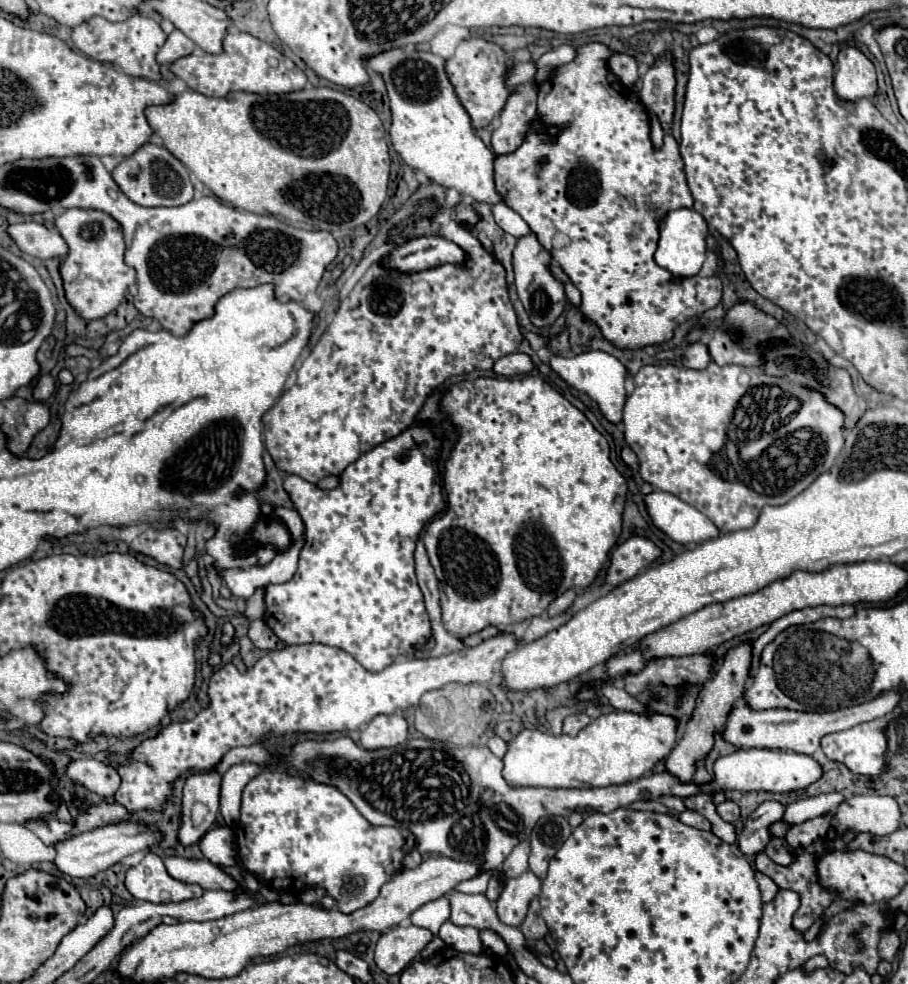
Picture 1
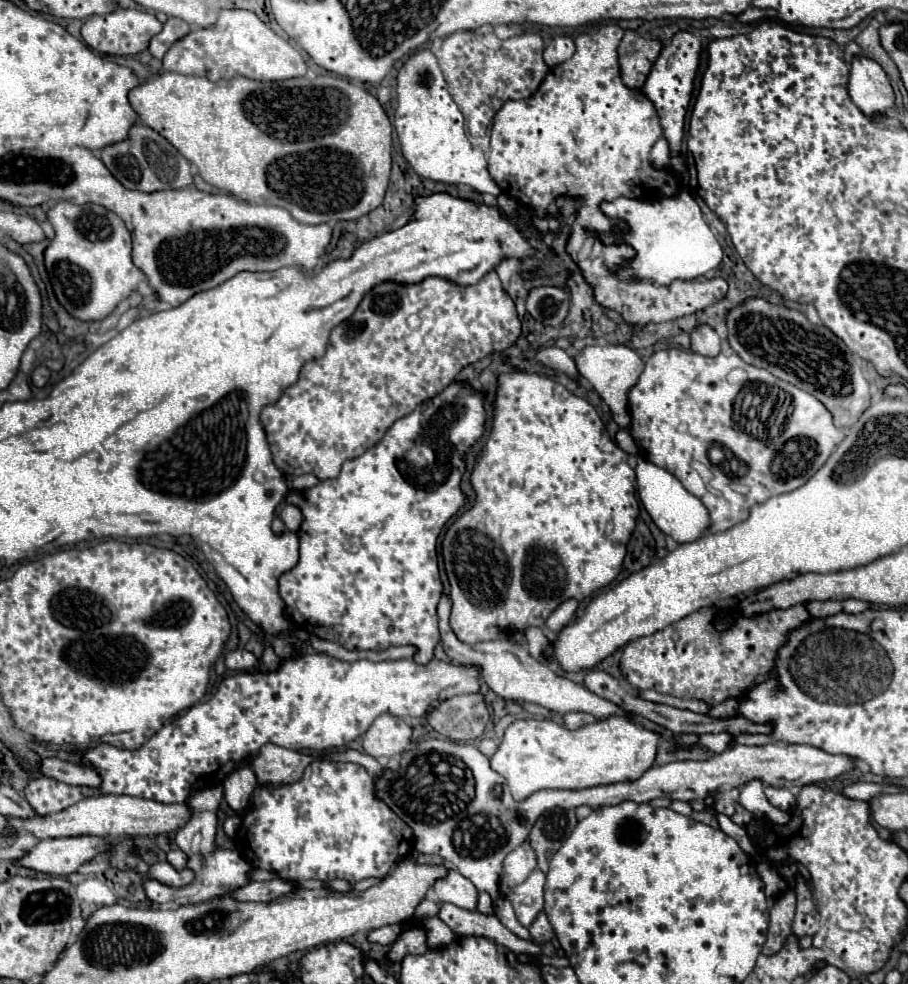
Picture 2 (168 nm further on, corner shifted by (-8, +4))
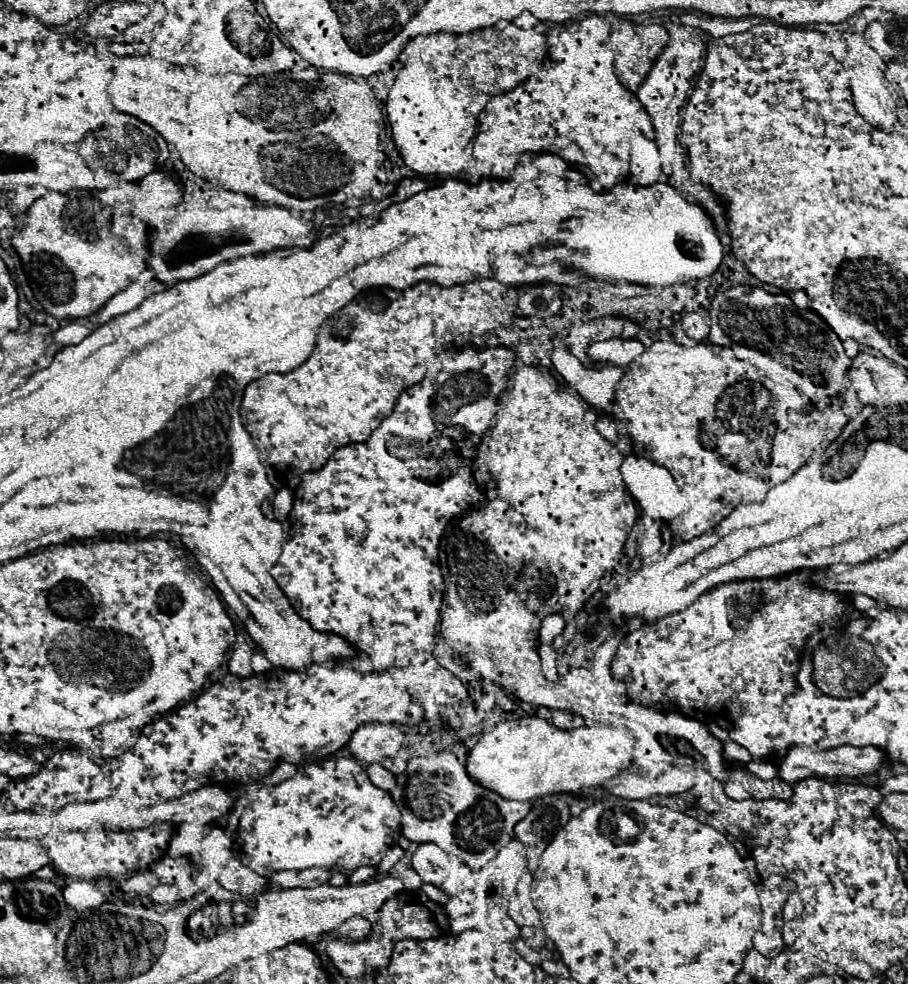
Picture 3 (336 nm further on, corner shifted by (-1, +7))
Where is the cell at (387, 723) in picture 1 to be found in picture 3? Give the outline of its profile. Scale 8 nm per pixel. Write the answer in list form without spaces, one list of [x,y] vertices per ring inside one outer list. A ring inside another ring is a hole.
[[[367,720],[351,736],[351,750],[367,762],[375,762],[383,756],[393,756],[403,742],[403,732],[393,722]]]

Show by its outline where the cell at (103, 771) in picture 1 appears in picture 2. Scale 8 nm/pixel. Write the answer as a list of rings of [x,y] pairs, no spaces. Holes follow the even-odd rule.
[[[42,759],[40,773],[44,777],[52,777],[56,781],[68,785],[86,785],[86,787],[100,787],[100,777],[94,767],[82,767],[76,763],[60,761],[60,759]]]

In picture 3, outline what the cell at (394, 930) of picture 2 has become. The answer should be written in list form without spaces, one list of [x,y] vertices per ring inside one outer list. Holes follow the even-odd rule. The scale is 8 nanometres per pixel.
[[[349,918],[339,926],[339,934],[345,940],[363,940],[371,932],[371,924],[373,922],[365,920],[365,918]]]

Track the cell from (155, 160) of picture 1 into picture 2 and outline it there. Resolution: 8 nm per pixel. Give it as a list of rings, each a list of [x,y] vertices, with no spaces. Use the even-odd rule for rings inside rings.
[[[134,123],[130,127],[130,137],[112,143],[102,149],[100,153],[102,163],[108,167],[108,171],[128,189],[138,189],[138,191],[160,191],[160,189],[182,189],[192,185],[192,175],[190,175],[190,163],[186,157],[182,157],[170,141],[166,141],[160,133],[154,129]]]

